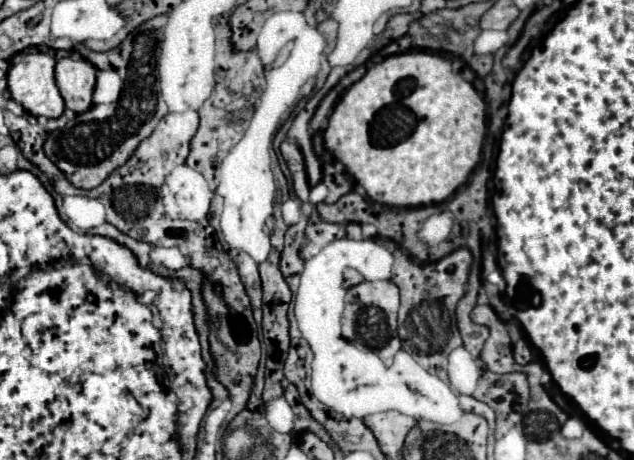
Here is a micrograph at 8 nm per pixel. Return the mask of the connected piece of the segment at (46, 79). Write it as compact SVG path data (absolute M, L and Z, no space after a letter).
M21 53L11 63L11 69L7 73L7 89L11 93L11 99L23 105L23 109L35 117L47 117L57 119L65 111L63 97L55 83L55 57L49 53Z

